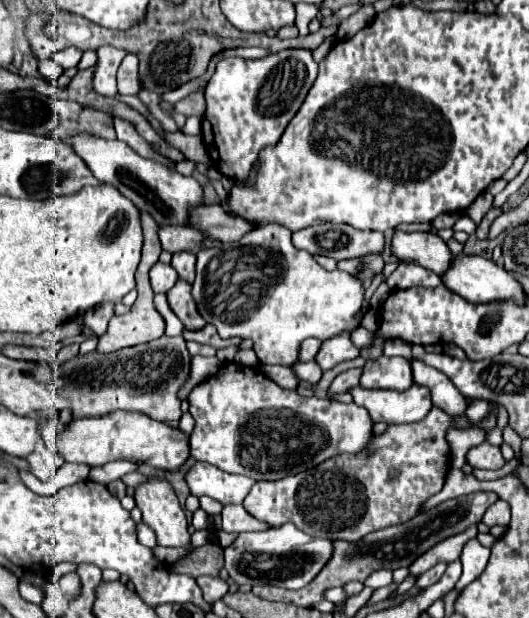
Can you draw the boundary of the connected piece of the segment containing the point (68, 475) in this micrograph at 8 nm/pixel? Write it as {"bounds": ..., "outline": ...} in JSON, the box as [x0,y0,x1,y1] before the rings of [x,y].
{"bounds":[21,462,91,496],"outline":[[[65,462],[49,482],[41,482],[41,480],[35,478],[31,472],[23,472],[23,470],[21,470],[21,480],[27,482],[27,486],[29,486],[35,494],[45,494],[45,496],[47,496],[47,494],[55,494],[55,492],[61,490],[63,486],[75,484],[75,482],[79,482],[79,480],[87,480],[89,470],[91,470],[91,468],[87,468],[87,466],[83,466],[83,464]]]}

